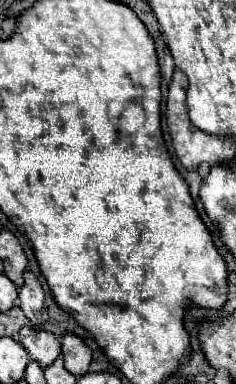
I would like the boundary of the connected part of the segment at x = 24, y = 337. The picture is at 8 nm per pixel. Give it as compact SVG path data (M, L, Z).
M23 326L19 330L19 336L21 336L21 344L29 352L31 360L39 362L41 366L49 366L61 354L61 342L57 340L57 336L53 336L47 330Z

